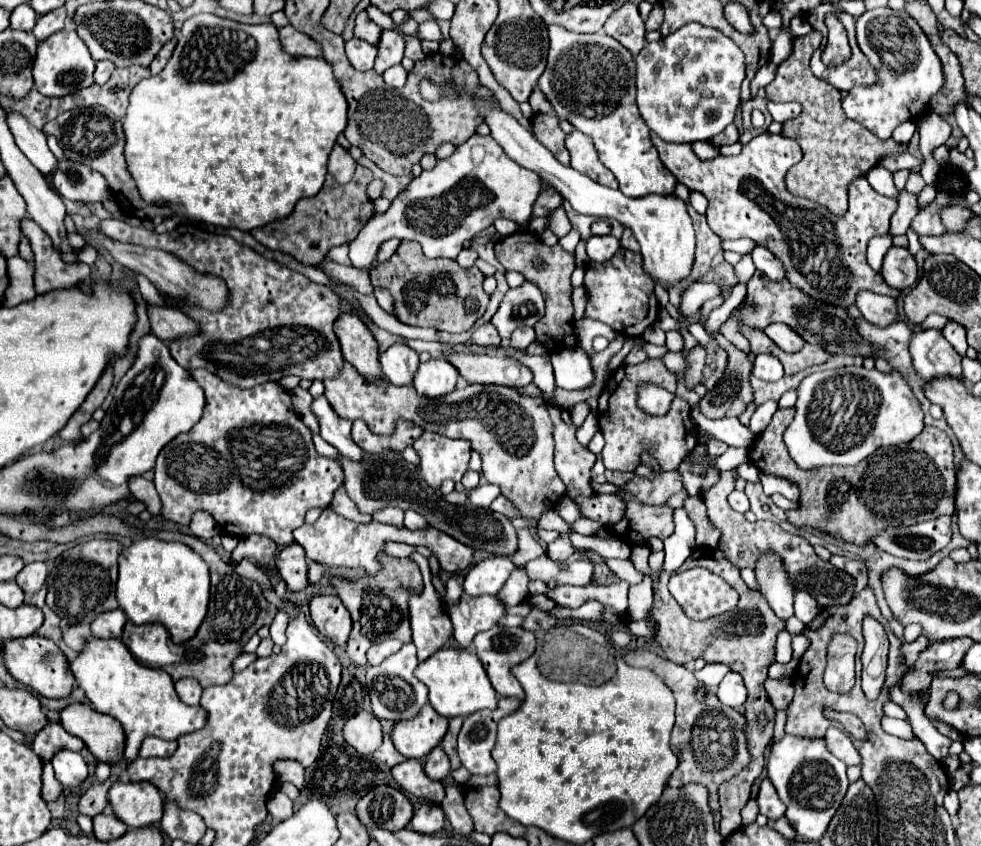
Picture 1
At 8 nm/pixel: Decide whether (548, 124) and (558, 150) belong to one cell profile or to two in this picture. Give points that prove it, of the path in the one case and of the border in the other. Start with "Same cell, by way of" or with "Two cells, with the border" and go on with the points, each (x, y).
Same cell, by way of (546, 138)

